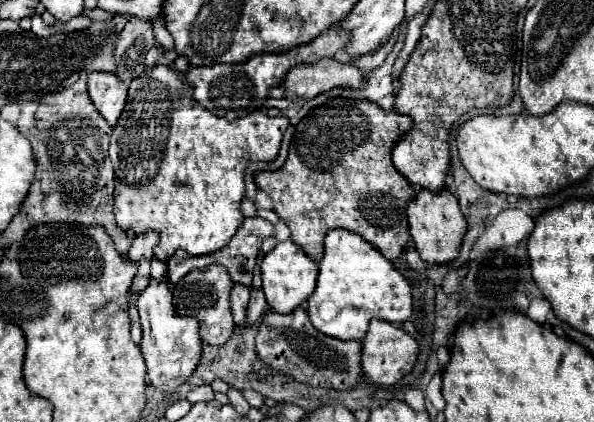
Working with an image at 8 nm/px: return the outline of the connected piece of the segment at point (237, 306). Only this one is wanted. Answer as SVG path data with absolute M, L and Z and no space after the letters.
M233 283L233 289L231 289L231 311L233 311L233 319L235 319L237 325L245 321L247 303L249 303L249 287Z

